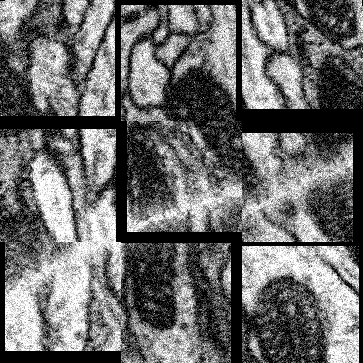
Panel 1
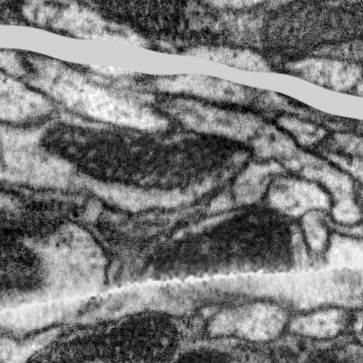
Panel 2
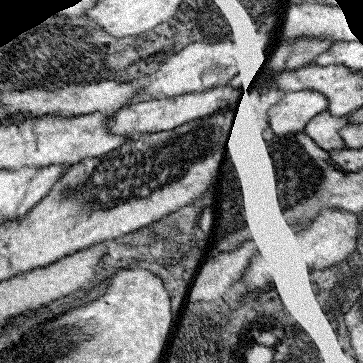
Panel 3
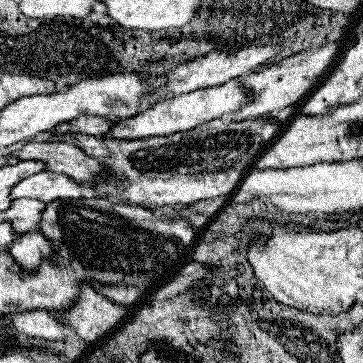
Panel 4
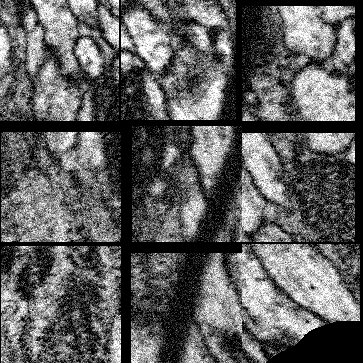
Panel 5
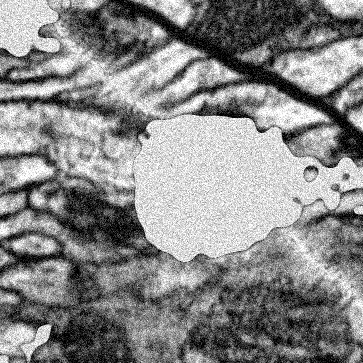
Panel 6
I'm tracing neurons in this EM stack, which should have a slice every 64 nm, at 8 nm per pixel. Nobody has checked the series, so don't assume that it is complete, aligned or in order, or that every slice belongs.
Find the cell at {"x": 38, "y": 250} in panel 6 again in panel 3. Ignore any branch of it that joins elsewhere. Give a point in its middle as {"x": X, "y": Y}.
{"x": 351, "y": 160}

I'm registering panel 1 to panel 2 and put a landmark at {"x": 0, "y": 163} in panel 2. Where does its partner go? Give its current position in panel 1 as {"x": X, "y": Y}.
{"x": 189, "y": 354}

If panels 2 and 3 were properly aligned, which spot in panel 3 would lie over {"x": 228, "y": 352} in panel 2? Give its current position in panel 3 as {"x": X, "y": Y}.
{"x": 273, "y": 309}

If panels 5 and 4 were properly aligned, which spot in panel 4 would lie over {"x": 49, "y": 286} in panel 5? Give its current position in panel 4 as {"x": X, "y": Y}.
{"x": 238, "y": 332}

